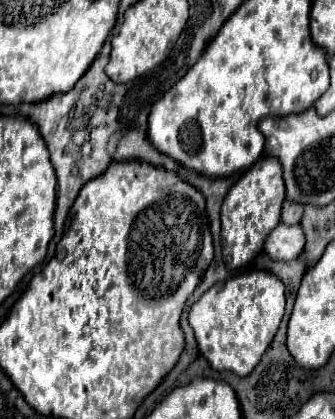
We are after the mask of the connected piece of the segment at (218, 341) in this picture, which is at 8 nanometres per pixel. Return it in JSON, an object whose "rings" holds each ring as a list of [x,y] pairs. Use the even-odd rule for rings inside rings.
{"rings":[[[255,270],[233,276],[211,286],[189,310],[189,324],[195,332],[201,354],[213,370],[231,370],[247,376],[269,348],[285,312],[285,286],[267,272]]]}

